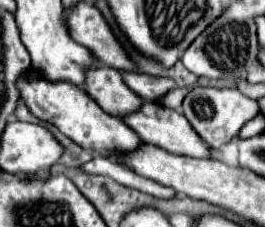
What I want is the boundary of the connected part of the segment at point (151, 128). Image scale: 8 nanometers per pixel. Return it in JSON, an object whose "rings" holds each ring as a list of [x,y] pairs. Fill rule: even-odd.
{"rings":[[[144,102],[138,112],[120,116],[120,120],[122,120],[128,128],[132,128],[132,130],[138,134],[138,138],[140,138],[142,142],[146,142],[146,144],[158,144],[160,148],[166,148],[168,152],[184,154],[184,156],[198,156],[198,158],[208,156],[208,146],[202,144],[200,136],[194,132],[194,128],[190,128],[190,122],[188,122],[182,114],[178,114],[176,110],[166,108],[166,106],[158,104],[158,102],[154,102],[154,104]]]}

